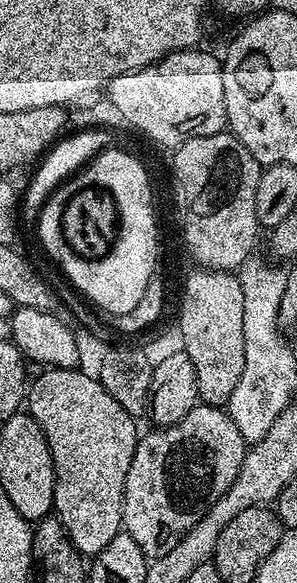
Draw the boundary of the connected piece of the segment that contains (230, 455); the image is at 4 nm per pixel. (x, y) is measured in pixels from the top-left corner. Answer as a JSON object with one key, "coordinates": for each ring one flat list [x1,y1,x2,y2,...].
{"coordinates":[[203,402,186,414,177,424,157,427,156,432,148,432,136,441,136,453,130,462,130,474,126,474,124,487,124,523,123,531,138,542,142,554,149,558,159,558,170,554,178,542,197,524,202,514,210,510,218,498,230,490,234,478,238,478,238,470,244,461,246,445,242,434,238,434,238,426,228,417,223,407]]}

